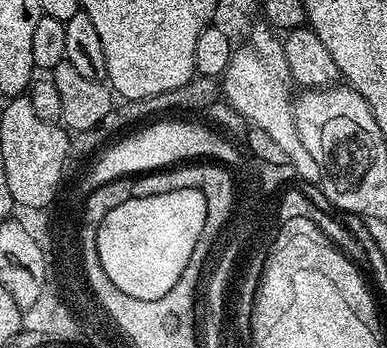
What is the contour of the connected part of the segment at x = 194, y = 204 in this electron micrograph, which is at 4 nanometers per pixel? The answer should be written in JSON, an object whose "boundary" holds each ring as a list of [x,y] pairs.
{"boundary":[[[175,189],[149,197],[131,197],[102,219],[96,232],[96,254],[100,270],[114,283],[118,291],[126,291],[134,299],[158,299],[178,283],[193,254],[194,245],[206,223],[206,199],[200,189]]]}

